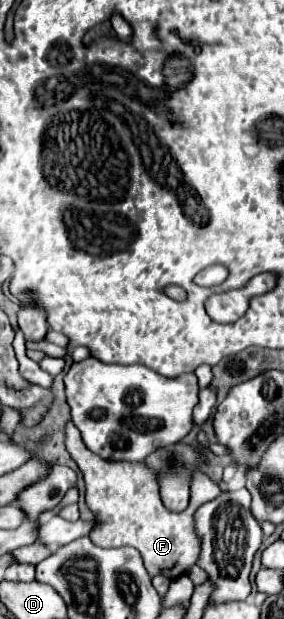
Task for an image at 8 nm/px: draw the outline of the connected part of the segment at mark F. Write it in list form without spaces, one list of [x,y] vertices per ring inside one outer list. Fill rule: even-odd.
[[[71,422],[65,424],[65,448],[79,466],[87,486],[85,500],[89,510],[95,514],[95,526],[89,532],[93,544],[101,548],[131,546],[139,550],[149,576],[157,576],[169,570],[171,580],[187,572],[197,562],[201,540],[195,532],[195,512],[201,504],[221,496],[221,488],[211,482],[205,472],[195,470],[191,474],[189,508],[177,514],[163,506],[159,494],[159,476],[153,468],[149,468],[149,464],[113,464],[101,460],[97,454],[85,448],[79,430]]]

